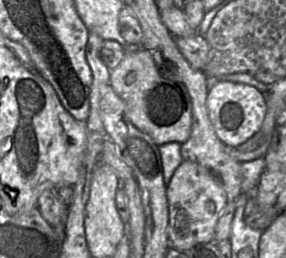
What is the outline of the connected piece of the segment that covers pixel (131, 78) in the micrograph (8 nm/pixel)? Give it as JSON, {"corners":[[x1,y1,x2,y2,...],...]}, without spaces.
{"corners":[[139,49,125,52,119,65,110,71,110,85,114,92,124,101,126,116,140,131,151,137,160,146,169,142,186,142,191,134,192,102,175,66,158,52]]}

